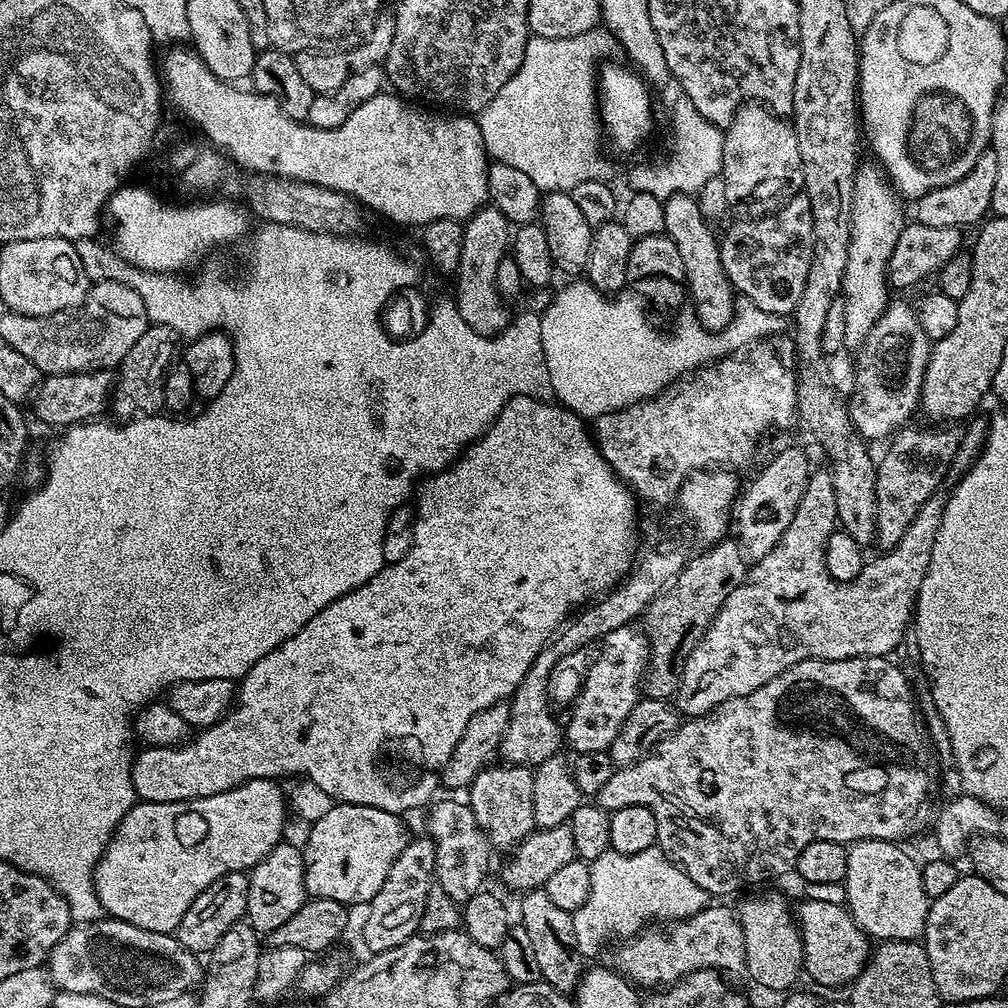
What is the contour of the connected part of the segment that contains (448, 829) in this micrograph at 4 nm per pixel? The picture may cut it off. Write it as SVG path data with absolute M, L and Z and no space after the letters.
M437 799L427 809L429 812L426 836L434 842L436 851L434 880L442 886L443 890L446 890L446 893L450 894L454 903L462 906L475 892L485 887L484 879L488 876L490 845L488 839L484 837L484 832L478 826L471 808L463 799L439 800Z

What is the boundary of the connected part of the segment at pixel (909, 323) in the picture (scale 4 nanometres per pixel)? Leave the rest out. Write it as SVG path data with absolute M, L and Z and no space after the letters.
M889 303L888 309L878 318L870 338L859 349L856 360L856 389L847 405L861 441L883 441L900 431L920 408L920 391L926 374L933 341L929 340L922 322L916 317L917 309L908 304Z

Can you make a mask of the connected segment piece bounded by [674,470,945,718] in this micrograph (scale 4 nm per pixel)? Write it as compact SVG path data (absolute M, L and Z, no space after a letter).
M813 471L806 482L806 490L802 490L798 510L794 510L790 530L778 538L778 546L774 546L766 558L755 561L747 569L746 582L726 598L722 610L718 610L712 625L686 658L674 697L675 707L688 718L705 716L730 698L745 696L758 690L758 686L766 686L766 682L803 660L891 657L892 651L903 642L904 631L907 628L909 631L913 623L922 578L926 578L930 554L934 554L934 538L938 538L938 526L942 526L944 502L943 495L932 496L922 510L918 510L914 522L906 526L906 534L902 534L899 545L887 553L888 560L869 559L858 578L840 584L826 570L826 542L838 528L834 482L831 471Z

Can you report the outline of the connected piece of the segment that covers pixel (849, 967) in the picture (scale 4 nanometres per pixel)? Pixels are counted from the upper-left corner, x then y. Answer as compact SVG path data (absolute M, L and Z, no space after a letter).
M804 900L800 909L795 909L794 919L804 947L803 971L809 972L813 982L824 988L851 985L868 964L870 937L860 928L847 907L840 902L835 904L832 900Z

